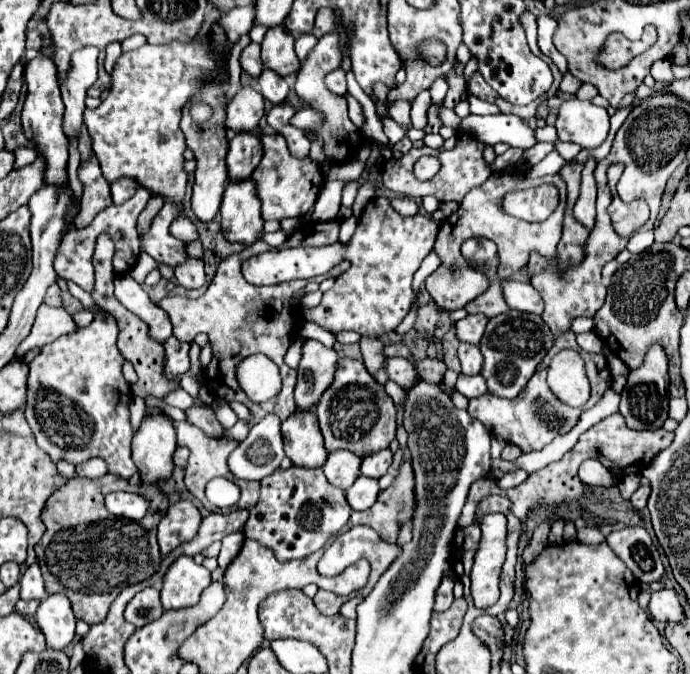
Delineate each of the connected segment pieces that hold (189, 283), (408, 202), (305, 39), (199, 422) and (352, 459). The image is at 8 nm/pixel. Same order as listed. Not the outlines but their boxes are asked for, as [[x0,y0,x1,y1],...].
[[175,258,205,288],[391,196,419,216],[297,34,317,60],[185,406,225,438],[323,450,361,490]]

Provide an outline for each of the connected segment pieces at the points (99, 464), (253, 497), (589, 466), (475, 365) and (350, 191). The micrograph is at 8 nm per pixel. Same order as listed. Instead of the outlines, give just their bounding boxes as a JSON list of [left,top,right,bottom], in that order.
[[75,460,107,478],[235,482,259,508],[579,460,615,486],[459,342,483,374],[342,181,358,207]]

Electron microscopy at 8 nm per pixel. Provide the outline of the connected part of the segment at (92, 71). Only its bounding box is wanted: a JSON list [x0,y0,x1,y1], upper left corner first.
[61,46,99,140]

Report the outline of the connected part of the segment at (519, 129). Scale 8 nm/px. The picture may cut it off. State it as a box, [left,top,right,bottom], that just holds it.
[459,114,537,150]

